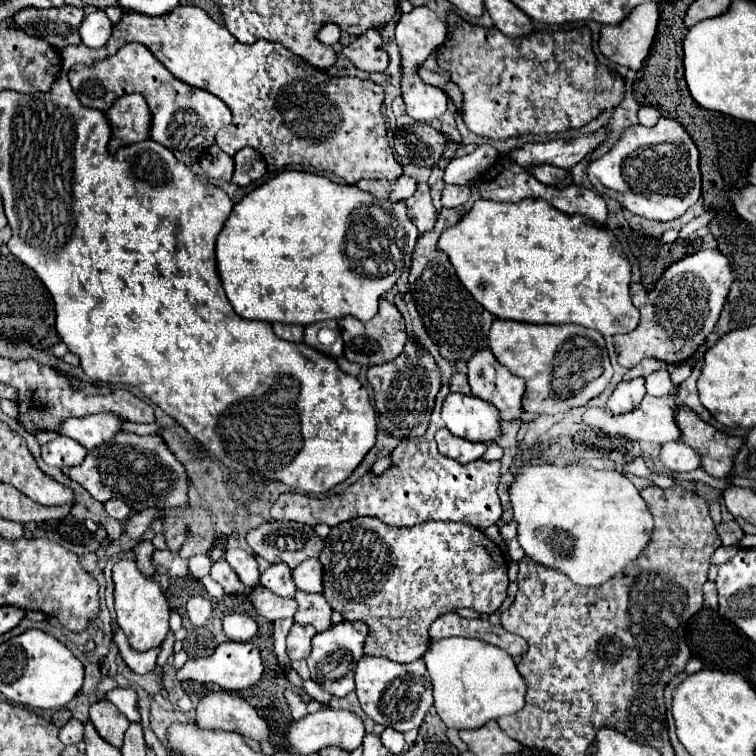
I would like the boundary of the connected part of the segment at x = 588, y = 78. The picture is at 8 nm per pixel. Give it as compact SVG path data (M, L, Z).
M449 12L449 24L453 26L451 44L441 50L439 66L447 70L451 80L463 92L463 120L471 132L493 138L507 140L523 134L555 134L569 128L581 128L603 110L619 106L625 96L625 82L619 74L611 74L607 66L601 64L601 82L599 82L599 62L591 48L591 30L587 26L561 30L561 32L535 32L533 36L515 40L499 32L497 28L473 26Z

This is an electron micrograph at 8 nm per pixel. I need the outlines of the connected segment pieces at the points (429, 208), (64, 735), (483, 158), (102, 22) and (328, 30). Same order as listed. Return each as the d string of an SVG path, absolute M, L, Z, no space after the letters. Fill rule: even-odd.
M425 182L417 184L415 194L411 198L407 198L405 204L409 208L409 218L415 222L419 232L427 232L429 228L433 228L433 222L437 218L437 210L431 204L429 186Z
M71 718L59 732L59 740L63 740L63 744L77 744L83 740L83 722Z
M479 144L475 152L463 158L455 158L447 164L443 182L445 184L473 184L473 180L477 180L477 176L481 176L481 172L489 164L493 164L493 160L497 160L497 150L491 144Z
M95 10L87 14L85 24L81 26L81 40L89 48L99 48L111 38L111 28L113 24L107 18L107 14L101 10Z
M327 24L317 32L317 40L329 46L335 46L339 42L339 36L341 36L341 30L335 24Z

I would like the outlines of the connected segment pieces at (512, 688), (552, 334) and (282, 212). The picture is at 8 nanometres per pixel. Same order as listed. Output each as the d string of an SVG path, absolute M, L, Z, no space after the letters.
M443 638L431 642L423 656L433 682L433 698L439 718L447 728L481 728L483 724L525 706L525 680L515 660L501 648L475 638Z
M495 320L489 330L489 348L513 376L521 376L525 380L521 408L531 414L553 416L571 408L587 406L591 398L599 396L607 388L613 376L603 336L597 330L583 326L549 326Z
M283 170L247 194L233 206L231 216L217 238L217 268L235 312L249 320L301 326L329 318L337 320L343 316L355 316L361 322L371 320L377 314L379 298L395 286L403 272L409 270L411 250L415 248L415 240L419 236L407 218L405 204L395 202L391 206L391 214L397 220L395 240L391 242L393 246L389 250L379 248L379 260L373 260L375 252L371 242L377 234L369 234L369 228L363 228L363 224L361 228L353 228L349 220L351 212L369 208L371 204L375 204L375 196L359 190L357 186L335 184L325 176L298 170Z

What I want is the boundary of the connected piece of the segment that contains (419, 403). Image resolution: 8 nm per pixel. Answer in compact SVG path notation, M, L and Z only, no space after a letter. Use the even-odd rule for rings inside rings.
M409 334L403 352L391 362L369 366L367 380L375 392L375 408L383 428L395 438L423 436L429 426L429 406L435 404L441 390L441 372L427 348L423 348L415 336Z

